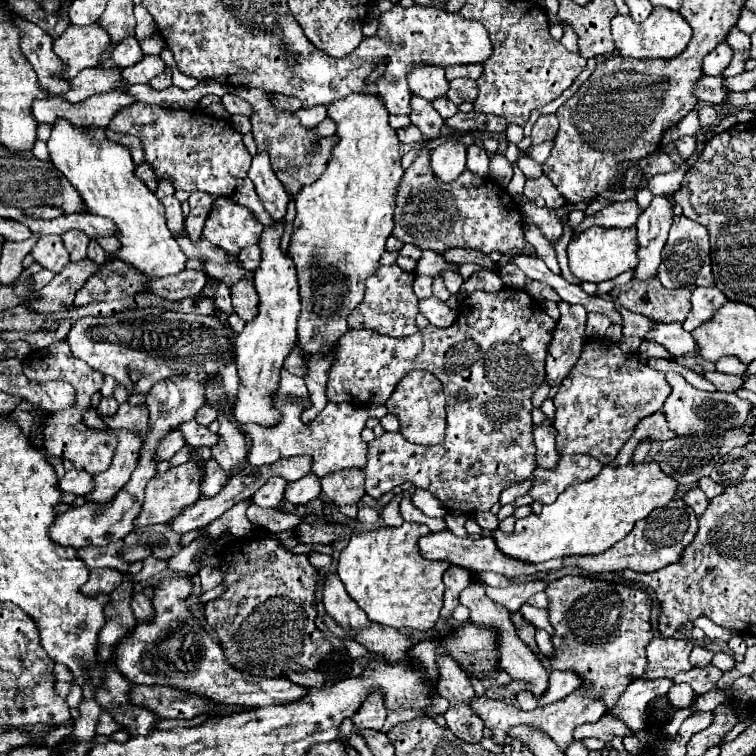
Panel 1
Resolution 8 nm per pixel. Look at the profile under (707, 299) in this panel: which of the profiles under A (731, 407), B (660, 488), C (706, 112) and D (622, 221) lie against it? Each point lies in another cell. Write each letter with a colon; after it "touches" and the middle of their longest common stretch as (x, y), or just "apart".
A: apart
B: apart
C: apart
D: apart

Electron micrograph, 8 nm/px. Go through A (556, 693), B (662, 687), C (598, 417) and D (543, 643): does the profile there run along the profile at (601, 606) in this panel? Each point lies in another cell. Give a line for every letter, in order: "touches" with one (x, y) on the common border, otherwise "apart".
A: touches (572, 670)
B: touches (624, 691)
C: apart
D: touches (552, 646)

